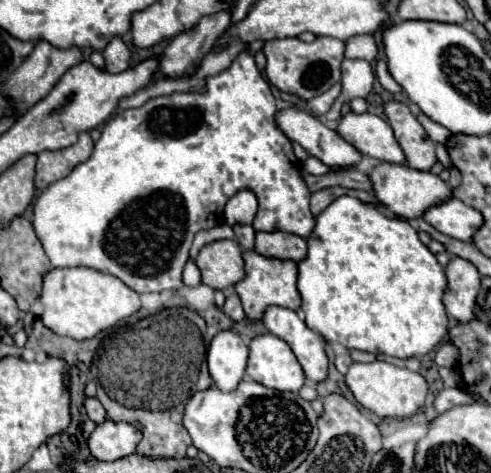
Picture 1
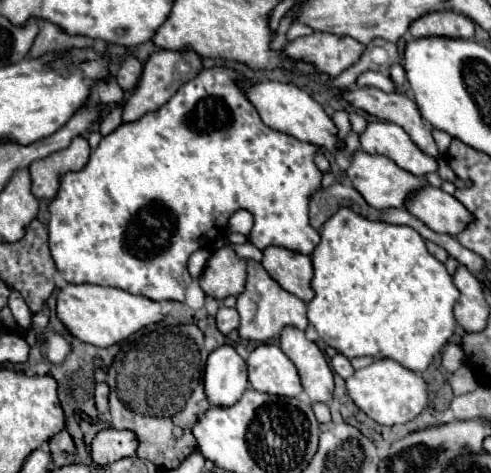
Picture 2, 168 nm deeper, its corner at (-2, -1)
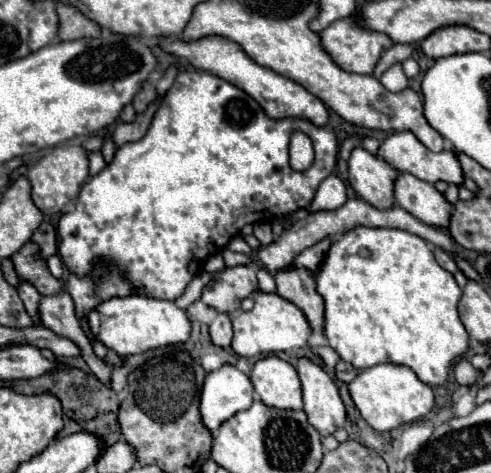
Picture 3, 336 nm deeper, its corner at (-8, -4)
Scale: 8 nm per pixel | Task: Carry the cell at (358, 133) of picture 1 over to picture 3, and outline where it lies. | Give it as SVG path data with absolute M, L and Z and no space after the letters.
M394 132L388 138L384 138L384 142L378 148L378 156L382 156L388 164L392 164L398 172L408 172L408 174L412 174L424 182L430 182L430 184L444 180L448 184L454 182L460 186L464 180L462 168L456 160L456 152L452 152L452 150L442 150L438 154L430 152L412 132Z

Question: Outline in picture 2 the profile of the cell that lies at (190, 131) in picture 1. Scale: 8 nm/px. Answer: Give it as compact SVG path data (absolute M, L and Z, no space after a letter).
M210 67L202 69L194 79L186 81L166 105L162 105L156 111L146 113L142 119L134 123L122 123L114 133L102 137L100 145L92 151L90 161L84 169L66 173L62 177L60 189L56 199L50 203L50 221L48 221L48 243L50 243L50 253L56 263L56 269L60 275L66 279L66 283L94 283L94 285L108 285L108 287L118 287L124 289L132 295L142 295L154 301L184 301L184 291L192 283L192 277L188 273L188 257L198 251L200 247L212 247L216 237L224 235L226 223L232 213L246 209L254 215L254 225L249 234L249 241L258 249L266 249L270 245L282 245L284 249L294 249L296 253L306 253L312 255L314 247L320 241L320 235L316 229L310 227L308 221L308 201L314 191L320 189L322 173L314 163L316 153L320 151L318 145L304 143L292 135L280 133L270 129L268 125L262 123L258 111L254 105L248 101L244 91L236 85L236 77L240 77L236 71L224 69L224 67Z

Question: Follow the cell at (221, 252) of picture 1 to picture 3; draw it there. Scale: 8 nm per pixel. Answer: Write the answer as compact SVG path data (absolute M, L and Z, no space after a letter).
M232 266L216 274L214 286L204 288L202 302L216 312L230 314L240 308L240 302L258 288L256 266Z

